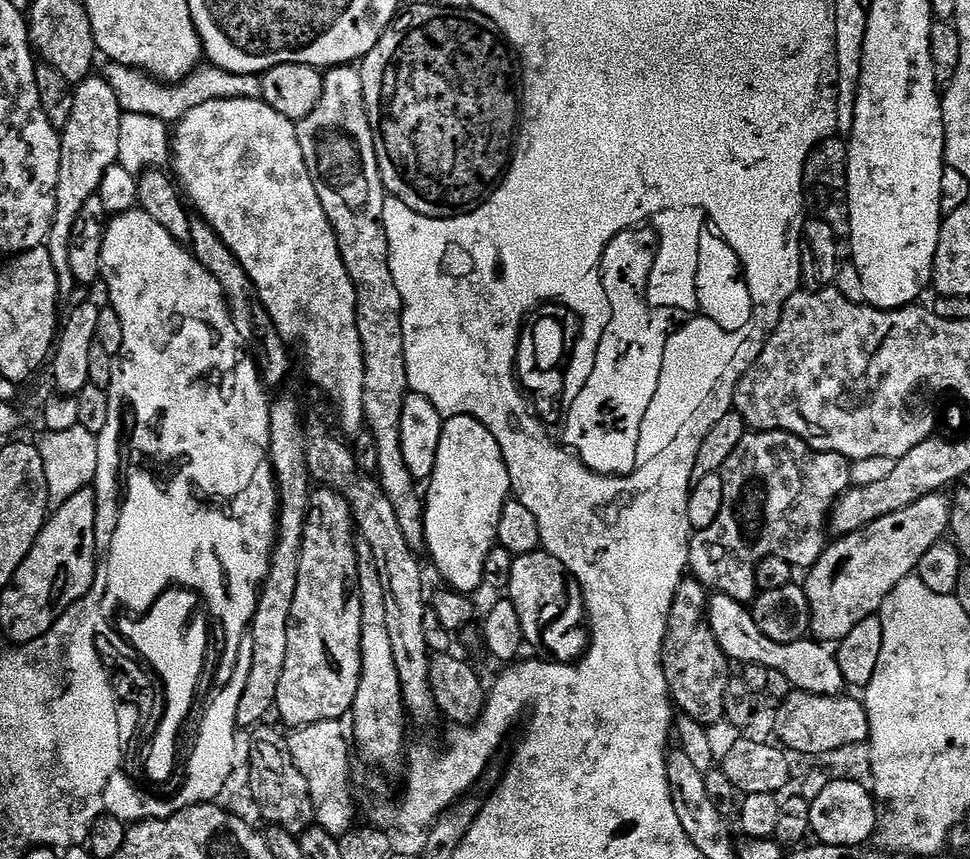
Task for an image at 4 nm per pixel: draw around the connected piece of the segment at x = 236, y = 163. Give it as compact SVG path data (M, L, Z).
M262 98L203 102L174 124L170 168L194 212L196 207L195 215L216 231L252 279L254 295L277 334L285 342L304 344L308 376L336 403L341 426L349 434L359 432L365 427L364 351L356 325L356 291L342 262L332 223L326 218L326 210L322 210L318 190L314 190L306 170L295 123L278 114Z

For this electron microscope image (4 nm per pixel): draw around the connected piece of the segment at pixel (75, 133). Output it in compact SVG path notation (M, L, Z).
M96 74L81 80L72 93L72 109L66 126L60 132L60 173L56 187L56 219L52 221L52 231L48 233L46 247L54 262L54 270L60 275L60 291L68 294L77 283L70 270L68 243L74 222L82 206L90 197L97 195L99 183L106 168L117 163L119 120L122 111L114 90L107 81Z

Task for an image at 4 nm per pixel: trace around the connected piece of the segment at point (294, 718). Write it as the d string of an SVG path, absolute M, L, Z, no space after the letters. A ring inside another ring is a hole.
M320 486L313 491L312 504L308 507L308 517L304 528L304 541L300 551L300 565L298 566L298 588L294 590L294 604L290 606L290 622L286 634L286 660L282 666L282 678L278 682L275 711L286 723L292 724L293 729L303 728L305 724L322 722L323 720L343 721L352 711L352 703L358 694L358 682L362 674L362 598L360 597L360 583L358 582L358 560L356 559L356 540L354 539L354 521L352 507L348 499L333 488Z

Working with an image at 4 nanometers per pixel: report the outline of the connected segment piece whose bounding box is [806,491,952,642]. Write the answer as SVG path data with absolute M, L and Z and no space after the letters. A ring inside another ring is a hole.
M937 491L918 496L905 508L894 510L857 532L833 539L807 573L811 635L821 642L839 642L858 622L877 615L894 586L919 569L922 554L945 539L951 523L949 497Z

